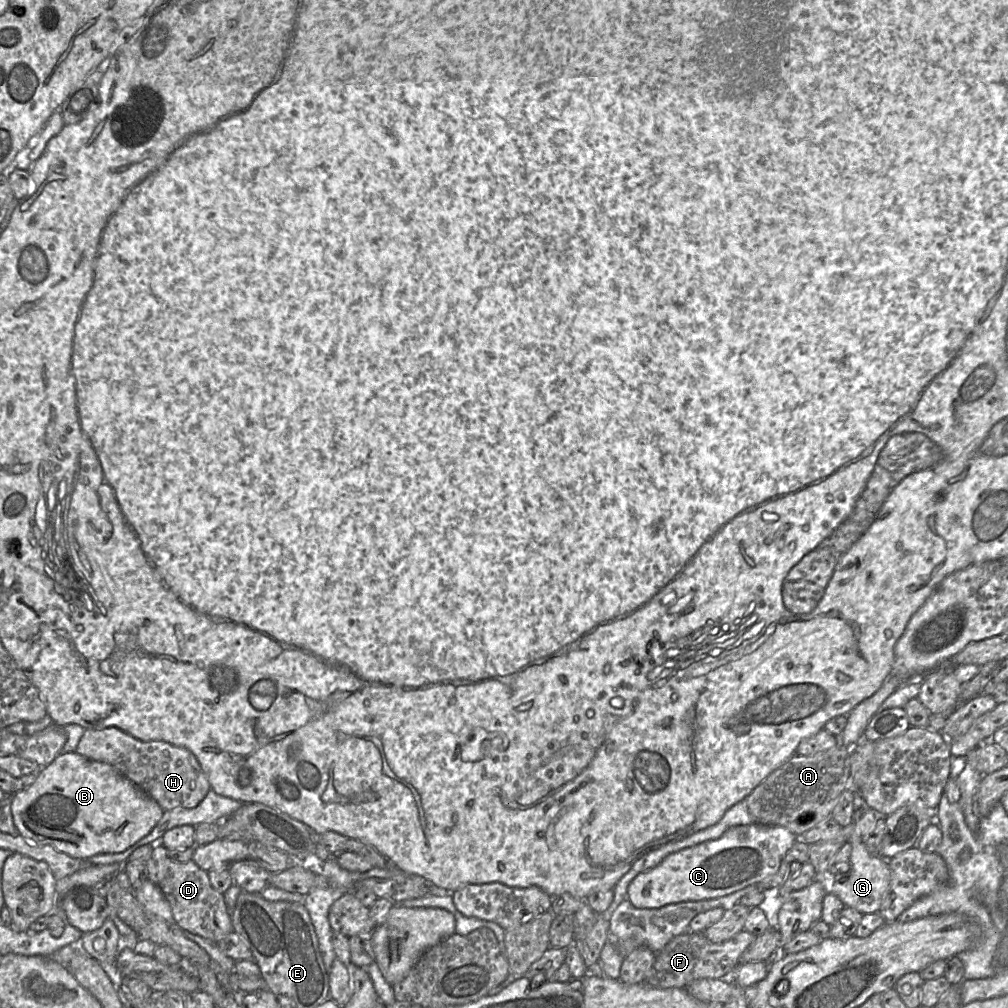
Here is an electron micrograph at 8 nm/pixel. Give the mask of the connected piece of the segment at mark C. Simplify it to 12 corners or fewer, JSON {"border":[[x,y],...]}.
{"border":[[733,826],[630,882],[642,909],[774,875],[797,835]]}

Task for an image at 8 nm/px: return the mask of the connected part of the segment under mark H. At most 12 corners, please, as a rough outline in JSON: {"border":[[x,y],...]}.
{"border":[[116,727],[86,729],[75,751],[113,766],[163,810],[210,790],[191,751]]}

